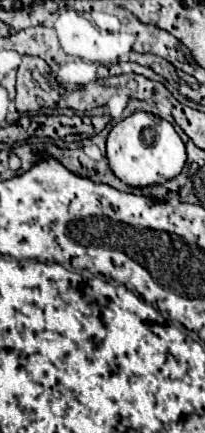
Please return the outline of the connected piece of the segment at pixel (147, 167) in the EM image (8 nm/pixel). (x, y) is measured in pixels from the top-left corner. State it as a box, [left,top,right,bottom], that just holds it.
[107,111,187,187]

